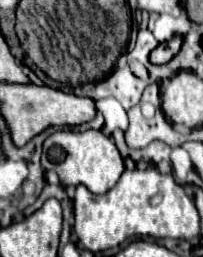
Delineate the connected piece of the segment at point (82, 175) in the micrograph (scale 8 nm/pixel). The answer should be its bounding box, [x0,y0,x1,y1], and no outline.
[42,129,124,194]

